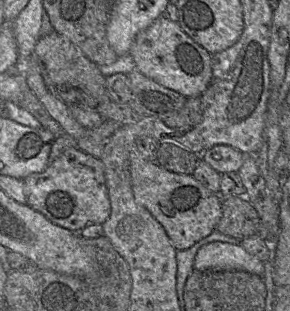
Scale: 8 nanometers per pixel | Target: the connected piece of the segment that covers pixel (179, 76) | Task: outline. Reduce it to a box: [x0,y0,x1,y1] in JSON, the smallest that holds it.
[129,16,212,98]

